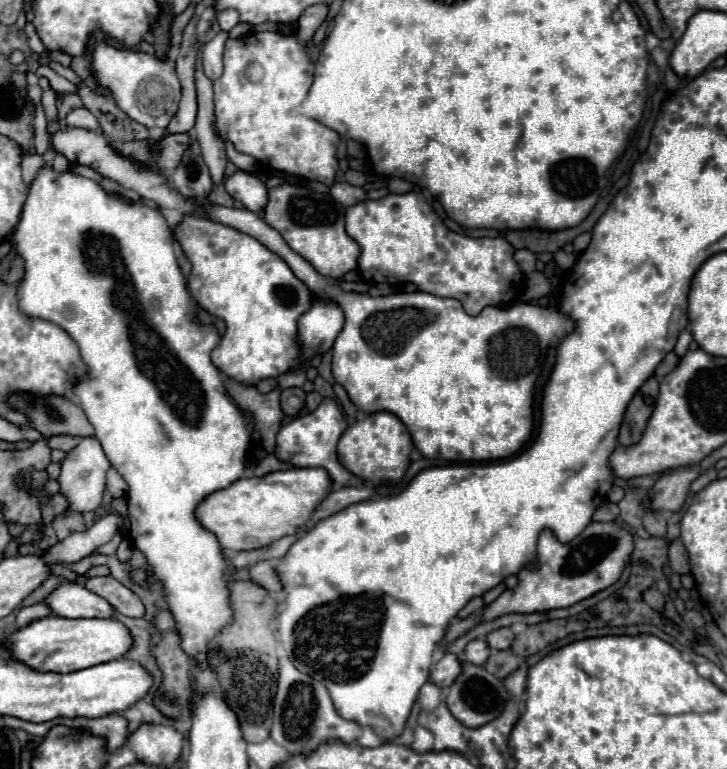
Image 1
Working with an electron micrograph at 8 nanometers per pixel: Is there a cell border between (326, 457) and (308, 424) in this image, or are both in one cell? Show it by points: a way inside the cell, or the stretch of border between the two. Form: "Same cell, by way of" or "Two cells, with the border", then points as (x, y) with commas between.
Same cell, by way of (327, 430)

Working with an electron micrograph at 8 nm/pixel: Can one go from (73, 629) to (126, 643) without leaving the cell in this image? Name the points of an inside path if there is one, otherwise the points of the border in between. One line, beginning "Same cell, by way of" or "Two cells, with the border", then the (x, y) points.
Same cell, by way of (79, 626)

